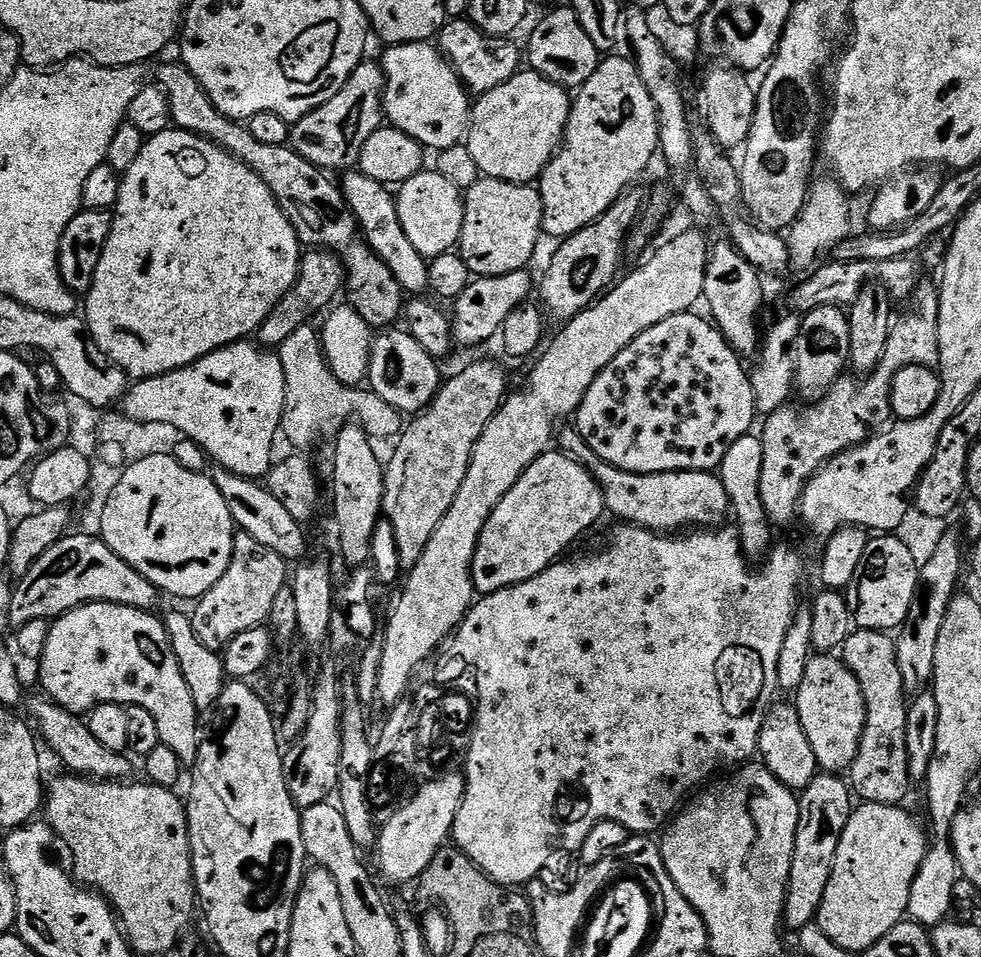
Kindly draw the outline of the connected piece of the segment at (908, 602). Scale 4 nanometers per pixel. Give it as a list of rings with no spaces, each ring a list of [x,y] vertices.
[[[880,534],[869,539],[854,581],[854,589],[856,588],[856,604],[854,600],[855,627],[857,629],[869,628],[875,632],[891,633],[892,628],[907,622],[908,615],[910,615],[910,620],[914,612],[914,605],[918,600],[918,589],[920,587],[920,568],[916,565],[914,555],[910,554],[910,550],[903,545],[896,534]]]

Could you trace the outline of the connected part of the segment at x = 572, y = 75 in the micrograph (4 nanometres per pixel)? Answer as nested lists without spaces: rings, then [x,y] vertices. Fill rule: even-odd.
[[[564,6],[557,12],[552,12],[532,32],[532,37],[526,44],[526,60],[531,71],[544,76],[550,82],[560,85],[565,90],[583,88],[598,70],[602,54],[590,42],[590,34],[582,30],[582,22],[578,22],[578,14],[570,7]],[[573,88],[573,89],[572,89]]]

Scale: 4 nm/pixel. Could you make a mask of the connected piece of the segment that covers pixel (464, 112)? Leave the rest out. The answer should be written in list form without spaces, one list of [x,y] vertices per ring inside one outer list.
[[[432,42],[393,44],[383,50],[382,112],[387,123],[410,134],[428,150],[443,150],[461,143],[470,127],[470,93],[447,56]]]

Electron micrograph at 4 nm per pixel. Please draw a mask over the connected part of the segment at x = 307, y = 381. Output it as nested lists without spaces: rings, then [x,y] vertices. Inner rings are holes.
[[[307,324],[300,327],[280,344],[278,355],[286,374],[288,403],[284,405],[281,433],[296,448],[306,452],[308,448],[326,439],[335,439],[337,433],[347,422],[357,420],[364,427],[368,436],[374,440],[397,439],[404,429],[403,413],[383,402],[376,392],[366,388],[357,388],[344,384],[333,374],[324,354],[323,341],[319,331]],[[380,439],[380,440],[379,440]]]

